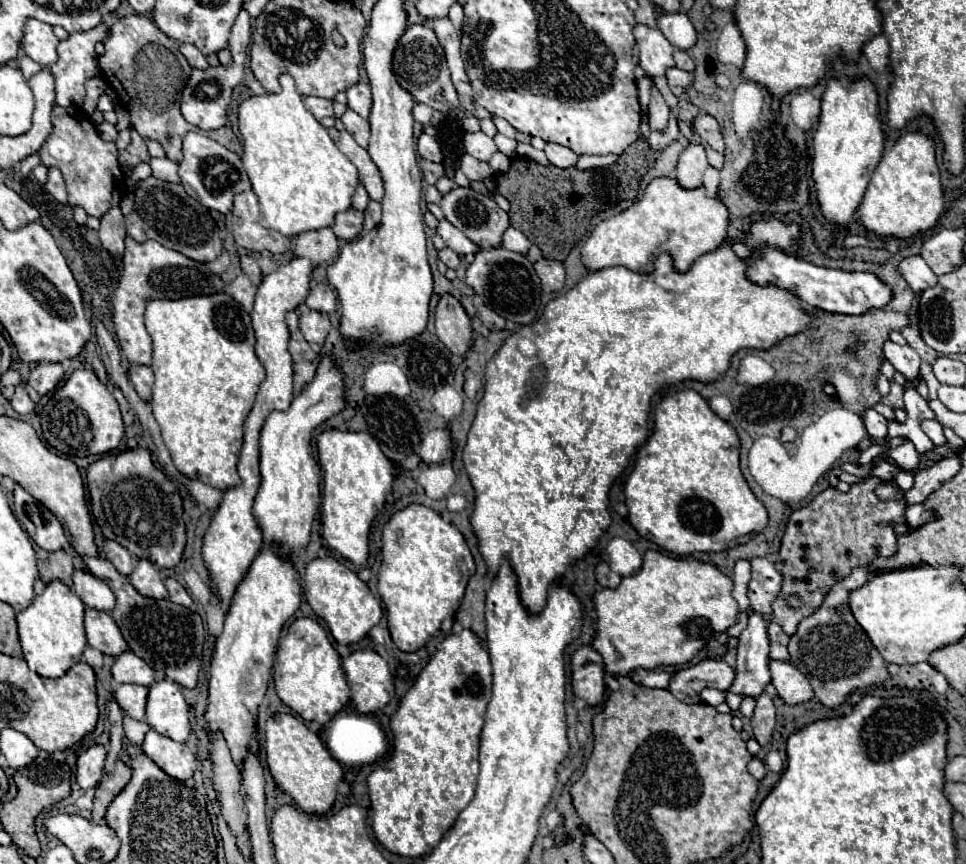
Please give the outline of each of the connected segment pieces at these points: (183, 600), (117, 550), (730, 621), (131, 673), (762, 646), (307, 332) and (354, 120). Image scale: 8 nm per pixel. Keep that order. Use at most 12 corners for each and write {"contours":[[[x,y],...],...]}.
{"contours":[[[173,578],[165,580],[169,600],[185,608],[191,606],[191,596],[185,586]],[[107,540],[105,558],[129,576],[139,562],[121,544]],[[647,550],[595,594],[605,670],[685,664],[739,622],[711,562]],[[131,650],[115,658],[119,684],[155,684],[153,670]],[[767,620],[739,634],[735,694],[759,698],[771,682]],[[325,312],[299,318],[299,330],[311,344],[323,344],[331,328]],[[353,110],[341,120],[359,146],[367,148],[369,122]]]}

